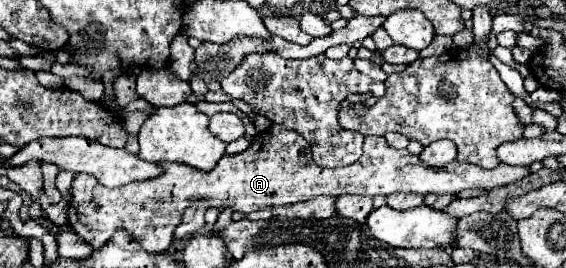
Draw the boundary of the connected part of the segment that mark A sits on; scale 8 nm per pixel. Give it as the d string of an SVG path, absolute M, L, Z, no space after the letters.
M273 124L265 136L257 136L249 150L235 156L223 156L217 166L209 172L191 168L179 162L163 162L165 172L157 178L133 182L121 188L105 188L95 176L77 174L71 188L71 230L95 250L103 248L115 230L127 230L133 234L147 252L165 252L171 246L173 232L179 226L183 212L195 200L209 200L211 206L233 208L241 214L253 210L289 206L297 202L307 202L315 196L341 196L341 194L361 194L377 196L391 192L415 192L415 194L457 194L467 188L493 190L499 186L513 184L525 178L531 170L529 166L509 166L499 164L493 170L483 170L475 164L457 162L443 168L425 166L419 156L409 154L409 150L393 150L385 138L369 136L365 138L363 156L343 168L319 168L311 158L309 142L301 134L291 132L279 124Z

